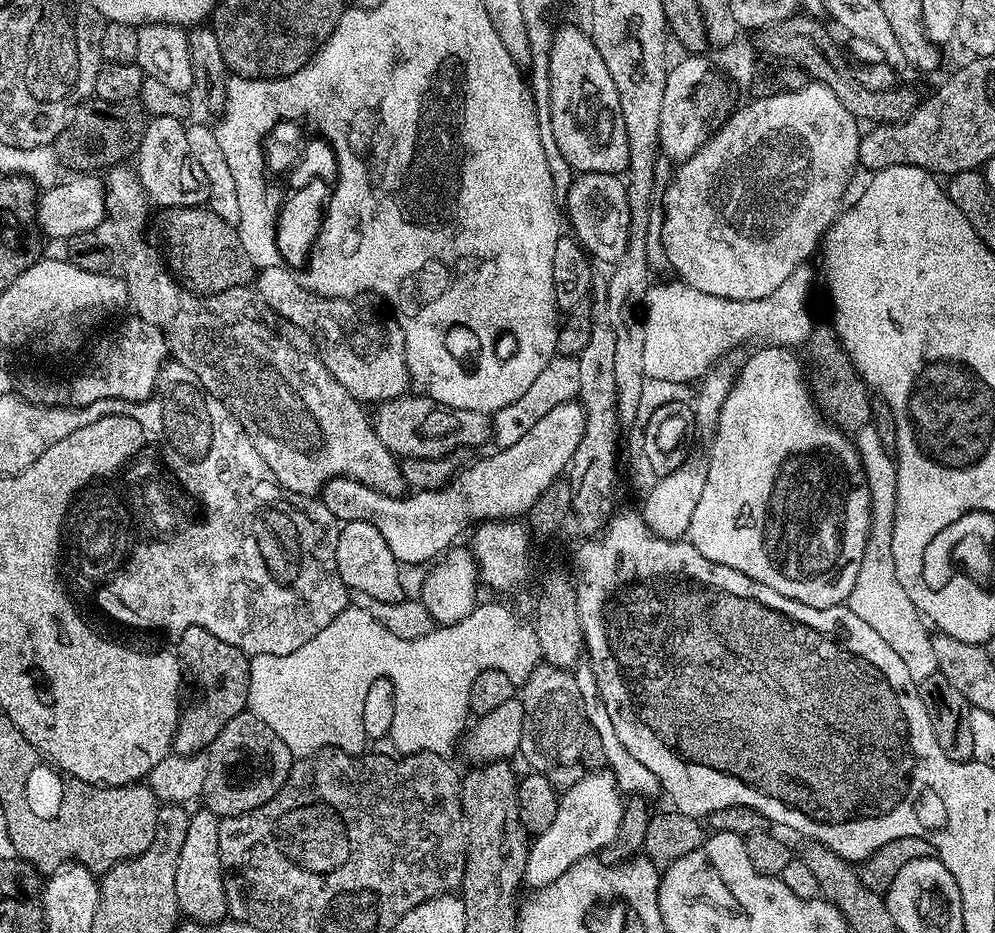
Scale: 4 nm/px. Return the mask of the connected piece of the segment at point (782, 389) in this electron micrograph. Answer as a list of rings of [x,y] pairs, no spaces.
[[[771,346],[761,347],[753,352],[756,353],[739,367],[736,383],[732,385],[730,394],[722,406],[722,414],[711,437],[712,453],[707,453],[706,456],[708,461],[706,486],[702,486],[702,495],[698,497],[694,518],[690,518],[687,539],[696,547],[698,554],[702,554],[702,558],[718,562],[722,566],[730,566],[730,570],[738,570],[746,574],[746,578],[762,582],[762,586],[770,586],[770,590],[778,590],[778,594],[794,602],[802,602],[815,608],[839,608],[847,601],[850,590],[854,590],[854,582],[858,579],[858,570],[862,567],[862,554],[866,554],[870,534],[872,507],[864,467],[856,452],[855,443],[835,424],[829,422],[824,413],[816,407],[810,385],[805,379],[806,368],[801,357],[795,351]]]

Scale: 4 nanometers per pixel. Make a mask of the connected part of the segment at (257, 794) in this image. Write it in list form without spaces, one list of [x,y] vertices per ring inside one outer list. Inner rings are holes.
[[[247,710],[230,718],[230,722],[222,726],[222,734],[214,738],[206,755],[208,765],[202,804],[221,818],[241,816],[270,802],[270,798],[274,798],[274,794],[278,794],[287,782],[294,763],[286,742],[282,742],[282,738],[278,738],[278,734],[274,734],[262,718]]]

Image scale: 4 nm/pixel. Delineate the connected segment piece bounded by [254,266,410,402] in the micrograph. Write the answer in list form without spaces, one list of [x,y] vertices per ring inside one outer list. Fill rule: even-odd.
[[[278,266],[261,268],[257,271],[254,281],[254,291],[262,301],[263,307],[272,312],[277,312],[284,320],[289,320],[292,324],[297,324],[300,328],[305,328],[312,335],[315,351],[320,357],[320,361],[330,370],[330,374],[354,397],[355,400],[367,402],[376,400],[383,402],[386,400],[396,400],[405,395],[410,388],[410,377],[406,366],[406,346],[404,345],[404,335],[400,329],[400,324],[395,316],[384,312],[376,303],[368,298],[325,298],[316,295],[315,292],[306,290],[286,270]]]

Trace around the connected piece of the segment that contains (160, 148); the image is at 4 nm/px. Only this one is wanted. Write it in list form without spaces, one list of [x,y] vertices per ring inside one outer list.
[[[151,117],[146,130],[142,134],[142,142],[138,146],[134,157],[134,171],[140,179],[140,188],[148,196],[153,205],[160,204],[165,208],[199,208],[207,201],[208,183],[194,158],[190,154],[190,145],[186,142],[185,121],[178,118]]]

